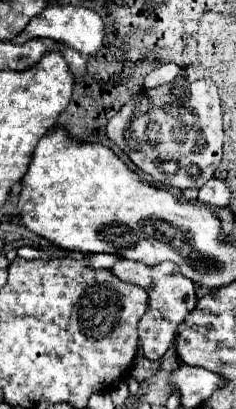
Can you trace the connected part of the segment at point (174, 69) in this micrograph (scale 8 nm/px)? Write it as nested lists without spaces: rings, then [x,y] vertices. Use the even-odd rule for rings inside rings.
[[[168,62],[153,69],[144,79],[144,88],[151,89],[172,82],[180,73],[180,67],[176,63]]]

